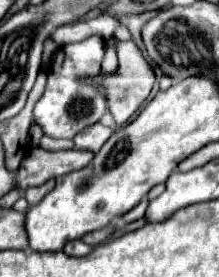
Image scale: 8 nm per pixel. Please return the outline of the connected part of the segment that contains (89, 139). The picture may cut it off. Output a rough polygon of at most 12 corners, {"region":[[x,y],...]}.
{"region":[[100,122],[76,134],[74,144],[80,150],[100,150],[112,136],[112,128]]}

